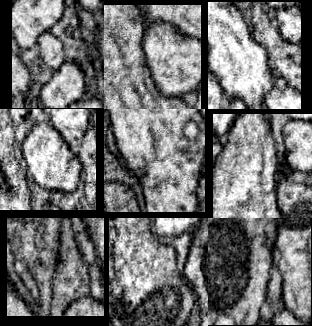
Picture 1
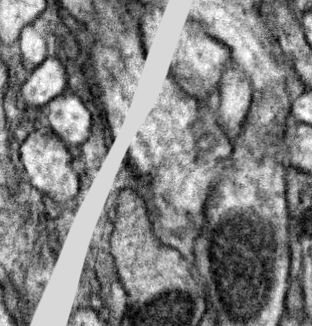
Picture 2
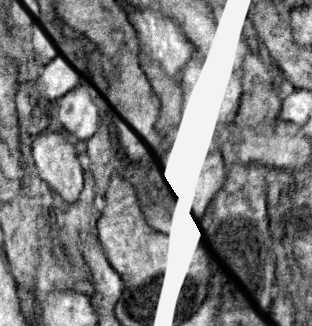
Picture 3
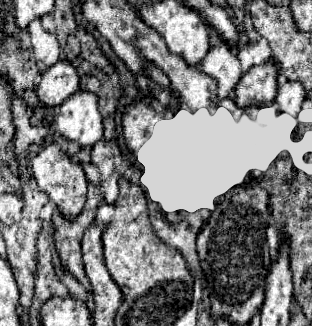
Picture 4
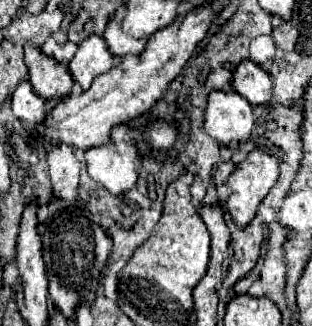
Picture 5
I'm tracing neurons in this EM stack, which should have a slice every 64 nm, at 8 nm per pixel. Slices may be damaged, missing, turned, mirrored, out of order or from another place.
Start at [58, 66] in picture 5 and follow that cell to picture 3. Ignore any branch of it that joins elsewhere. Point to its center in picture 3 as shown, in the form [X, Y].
[260, 107]

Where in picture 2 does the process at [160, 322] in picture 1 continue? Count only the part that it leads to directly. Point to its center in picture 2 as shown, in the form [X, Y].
[166, 299]

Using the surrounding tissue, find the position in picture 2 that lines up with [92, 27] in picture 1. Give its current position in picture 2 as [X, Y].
[72, 23]

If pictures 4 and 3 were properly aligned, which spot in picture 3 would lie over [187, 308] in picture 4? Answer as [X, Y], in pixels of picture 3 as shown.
[203, 303]

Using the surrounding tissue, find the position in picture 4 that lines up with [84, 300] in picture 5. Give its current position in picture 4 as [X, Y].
[227, 300]

